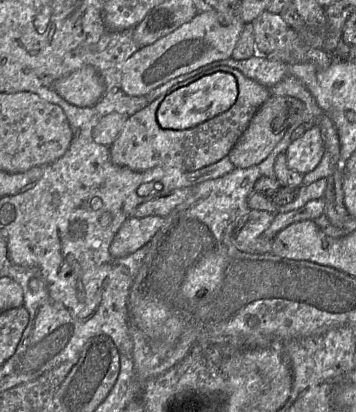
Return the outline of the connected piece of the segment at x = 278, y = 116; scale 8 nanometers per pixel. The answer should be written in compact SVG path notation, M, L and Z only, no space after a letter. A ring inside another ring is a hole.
M288 96L269 97L254 114L248 127L229 152L227 157L233 166L238 169L245 169L265 160L304 111L304 104L297 98Z

